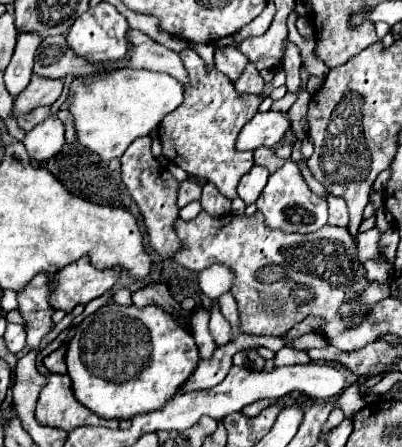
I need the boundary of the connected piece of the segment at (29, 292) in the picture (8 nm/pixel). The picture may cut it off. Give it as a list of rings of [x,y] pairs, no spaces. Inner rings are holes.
[[[50,272],[36,274],[24,290],[18,292],[18,312],[26,322],[26,348],[40,350],[40,342],[52,332],[52,314],[56,312],[48,304],[48,276]]]

